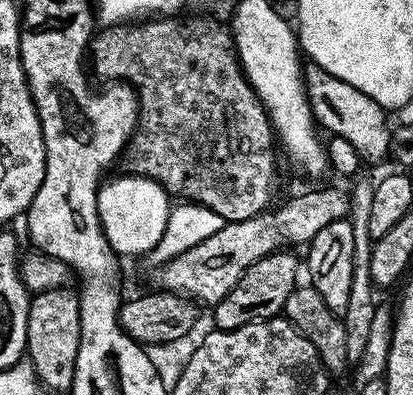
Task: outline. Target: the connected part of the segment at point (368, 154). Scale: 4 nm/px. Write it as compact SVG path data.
M307 63L303 76L310 108L323 131L328 130L333 136L347 139L356 147L359 156L369 163L378 162L385 155L389 155L392 148L392 128L391 125L388 126L385 109L362 91L324 70L319 64Z

